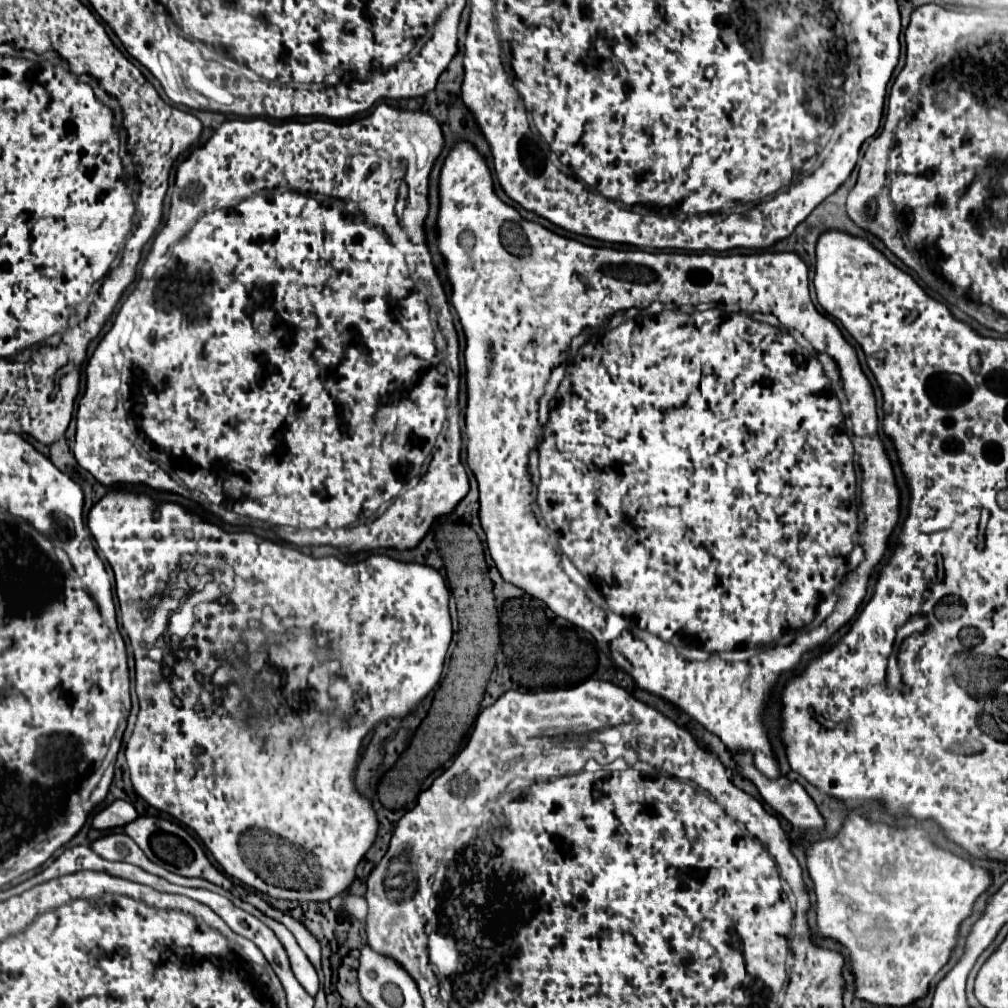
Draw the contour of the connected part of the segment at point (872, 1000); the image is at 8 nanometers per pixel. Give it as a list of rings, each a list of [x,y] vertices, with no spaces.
[[[862,807],[848,811],[848,817],[836,837],[824,839],[824,841],[814,841],[804,849],[804,853],[806,853],[808,875],[812,879],[814,893],[816,893],[816,923],[818,923],[816,935],[824,937],[824,939],[838,941],[844,947],[848,947],[848,951],[850,951],[848,969],[854,975],[854,985],[856,985],[854,995],[856,995],[856,999],[862,999],[862,1001],[866,1001],[870,1005],[878,1005],[878,1007],[908,1007],[928,995],[934,975],[948,963],[948,959],[958,943],[958,931],[960,931],[962,921],[972,915],[976,899],[992,885],[992,871],[990,869],[976,867],[970,861],[966,861],[946,849],[940,849],[938,845],[934,845],[934,839],[932,839],[932,835],[927,835],[927,831],[914,827],[899,829],[890,827],[886,823],[872,823]]]

